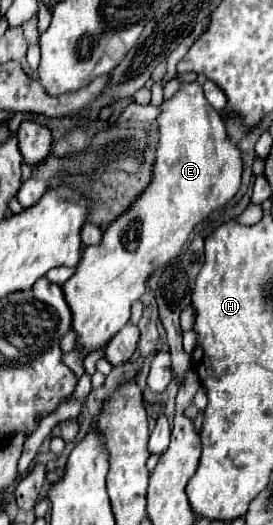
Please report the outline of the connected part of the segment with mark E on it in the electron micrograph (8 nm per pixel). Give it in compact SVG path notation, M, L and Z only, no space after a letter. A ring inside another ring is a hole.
M182 83L180 91L162 103L162 113L158 115L158 151L156 151L154 179L148 189L138 197L134 207L118 217L106 231L104 239L98 245L84 247L82 259L78 263L76 273L62 283L64 299L72 311L72 329L76 333L76 349L84 355L98 351L108 343L130 319L130 305L142 297L148 275L154 271L152 267L164 267L172 259L178 257L182 245L188 241L194 225L208 217L214 209L228 203L236 191L240 189L242 175L242 159L240 149L228 139L226 125L220 113L210 107L206 101L202 87L194 83Z

